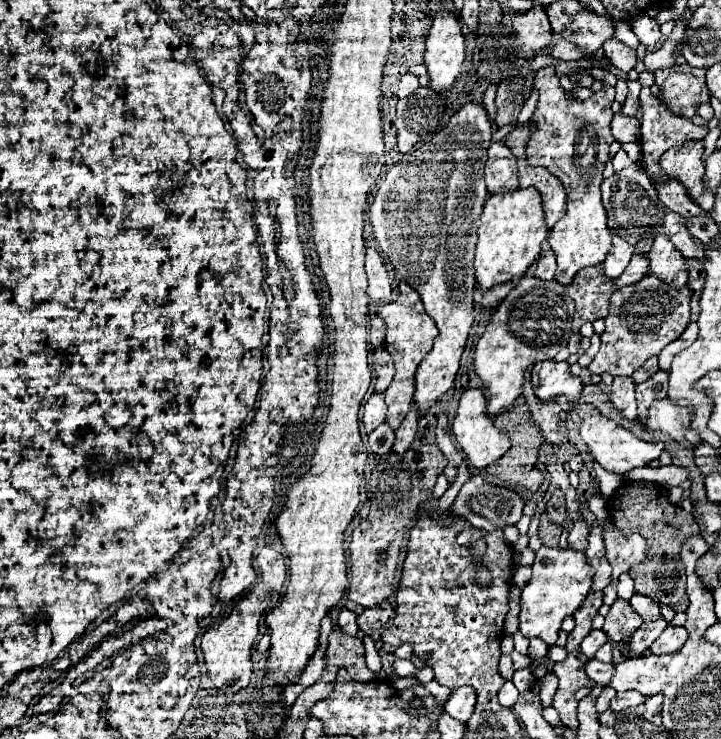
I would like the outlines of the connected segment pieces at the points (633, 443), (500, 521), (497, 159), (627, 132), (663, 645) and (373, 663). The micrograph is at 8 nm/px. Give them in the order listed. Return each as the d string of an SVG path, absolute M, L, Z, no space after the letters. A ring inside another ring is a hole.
M597 414L597 416L587 416L581 422L581 438L589 446L589 452L593 454L595 462L603 466L607 472L613 474L629 474L635 468L647 466L649 462L657 460L659 454L663 452L663 442L643 442L637 436L633 436L629 430L617 426L613 420Z
M473 476L469 478L463 488L459 490L455 502L451 504L449 508L449 514L453 518L459 518L459 520L467 520L471 526L479 528L479 530L495 530L495 528L505 528L505 526L511 526L511 524L517 524L519 518L521 518L521 510L523 510L523 500L521 496L517 496L515 492L511 490L505 490L505 488L499 488L499 486L493 486L489 482L485 482L481 476Z
M493 142L487 154L489 158L485 162L485 183L489 194L501 194L519 188L517 161L511 150L503 142Z
M617 112L611 122L611 132L619 142L641 144L641 124L637 118L627 118L621 112Z
M667 626L661 636L651 644L651 654L661 656L661 654L675 654L683 648L687 642L687 630L681 626Z
M365 636L363 638L363 644L365 644L365 656L367 656L367 668L371 672L379 672L381 670L381 656L377 654L375 650L375 642L371 636Z

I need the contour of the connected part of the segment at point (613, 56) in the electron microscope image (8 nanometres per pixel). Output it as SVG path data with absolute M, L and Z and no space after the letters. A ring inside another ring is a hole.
M617 38L607 40L607 42L603 44L603 50L605 50L605 58L607 58L613 66L617 66L619 70L623 70L623 72L629 72L629 70L635 66L635 62L637 62L635 50L629 48L627 44L619 42Z

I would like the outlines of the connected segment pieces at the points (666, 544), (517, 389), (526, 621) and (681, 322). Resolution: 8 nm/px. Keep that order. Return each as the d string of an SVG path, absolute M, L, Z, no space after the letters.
M627 482L621 484L613 496L607 500L607 510L613 522L621 530L639 530L649 544L647 562L641 562L631 570L631 578L635 582L635 592L645 594L653 600L669 604L675 612L683 612L687 608L685 594L685 570L681 560L681 546L691 536L701 534L701 526L695 522L693 514L685 512L681 506L671 504L667 500L667 488L655 482Z
M523 276L501 302L485 326L483 336L475 346L475 374L483 380L487 392L487 414L495 418L503 408L511 406L521 394L523 370L539 360L551 360L567 346L571 336L573 304L567 298L567 288L555 280Z
M541 546L537 550L537 558L531 568L533 568L533 576L523 586L521 592L519 632L525 638L541 638L547 644L555 644L563 618L571 616L589 594L595 570L587 564L585 552L575 552L569 548L567 550L547 548L547 546Z
M651 274L613 292L609 316L605 318L605 334L601 334L601 348L587 366L591 374L609 372L611 376L631 376L647 358L657 356L669 342L679 338L689 324L691 292L687 286L667 286L667 292L673 296L665 296L665 282L659 282L659 278L653 278Z

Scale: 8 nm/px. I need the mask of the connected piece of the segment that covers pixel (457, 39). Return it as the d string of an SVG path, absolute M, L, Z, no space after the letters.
M447 10L437 12L425 38L423 54L423 62L429 72L429 88L439 94L449 90L461 72L463 58L465 38L457 18Z

